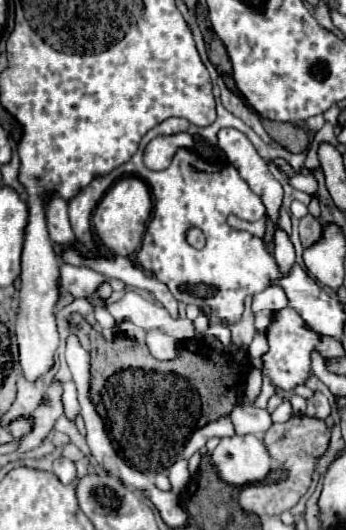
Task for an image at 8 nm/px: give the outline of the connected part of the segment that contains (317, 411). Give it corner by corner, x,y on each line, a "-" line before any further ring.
314,393
314,397
308,401
306,415
314,417
314,419
326,421
328,415
330,415
330,403
328,403
328,399
322,393

